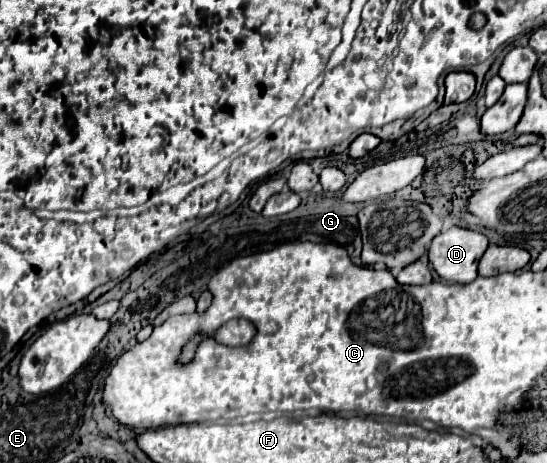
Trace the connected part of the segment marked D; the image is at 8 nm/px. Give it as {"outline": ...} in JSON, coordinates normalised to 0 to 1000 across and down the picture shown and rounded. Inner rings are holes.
{"outline":[[[859,492],[804,501],[782,540],[782,562],[808,605],[863,609],[874,596],[874,562],[892,536],[892,514]]]}

